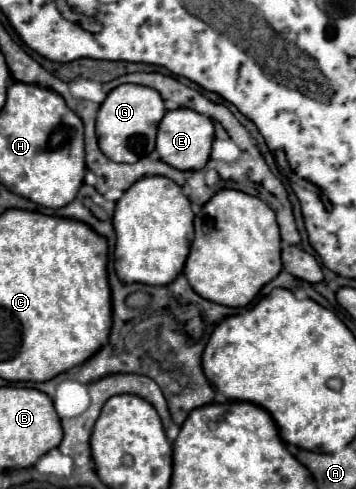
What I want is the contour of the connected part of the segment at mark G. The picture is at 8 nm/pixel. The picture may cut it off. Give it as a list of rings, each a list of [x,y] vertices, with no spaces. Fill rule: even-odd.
[[[119,85],[115,87],[107,99],[101,103],[101,109],[97,113],[97,139],[99,139],[99,149],[115,163],[135,163],[143,157],[147,157],[155,149],[155,135],[159,121],[165,115],[163,99],[155,89],[143,89],[143,85]]]

